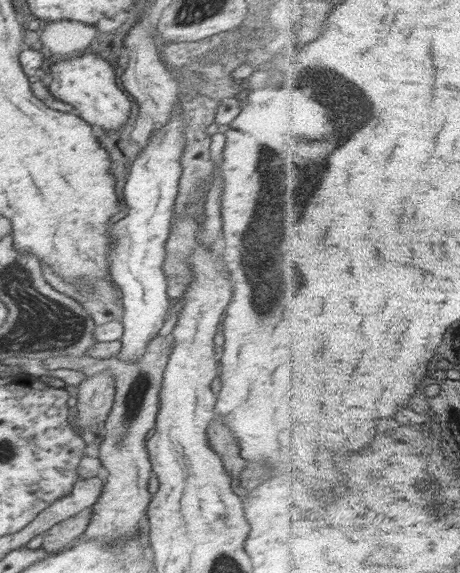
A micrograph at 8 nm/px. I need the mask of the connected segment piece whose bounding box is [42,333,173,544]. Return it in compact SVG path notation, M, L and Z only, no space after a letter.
M158 333L147 343L146 352L135 363L126 363L117 356L107 359L86 355L52 356L42 359L48 370L58 368L80 370L86 377L109 372L115 380L113 407L106 419L105 432L102 434L103 439L96 454L101 460L106 479L103 492L92 506L94 514L90 518L86 531L72 544L82 539L102 541L102 543L122 541L126 537L134 537L143 527L141 524L145 524L151 495L148 491L148 479L153 472L146 446L146 434L156 426L156 417L160 408L159 389L162 386L163 372L172 350L171 338Z

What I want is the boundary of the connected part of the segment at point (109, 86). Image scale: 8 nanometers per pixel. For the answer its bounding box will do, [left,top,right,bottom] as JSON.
[49,54,131,131]

